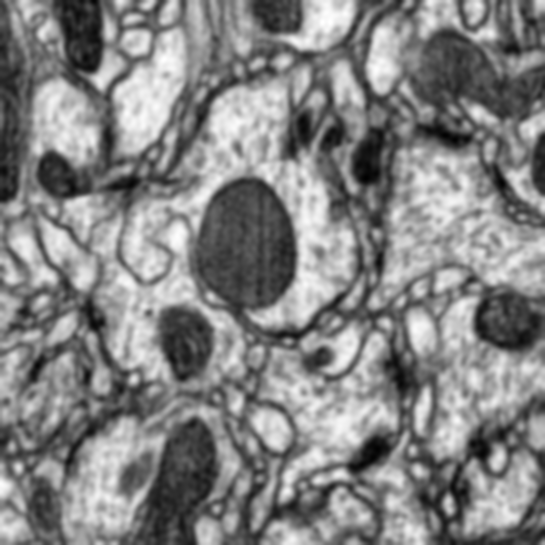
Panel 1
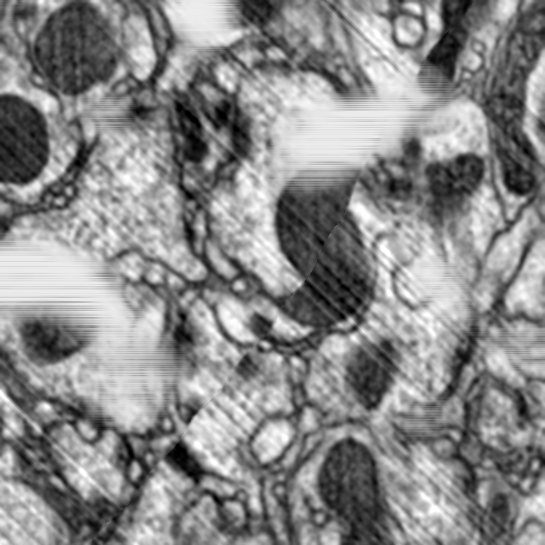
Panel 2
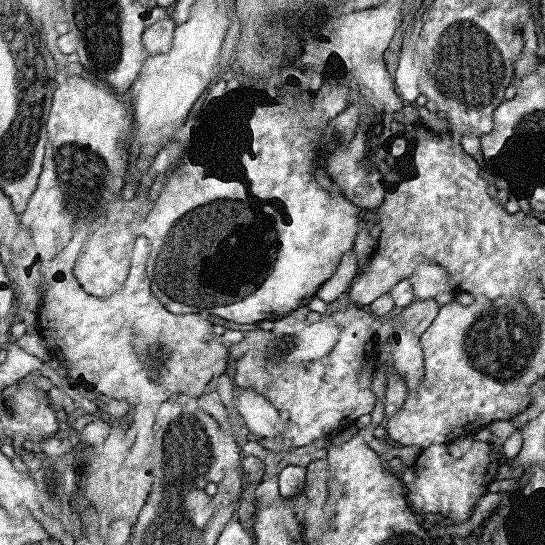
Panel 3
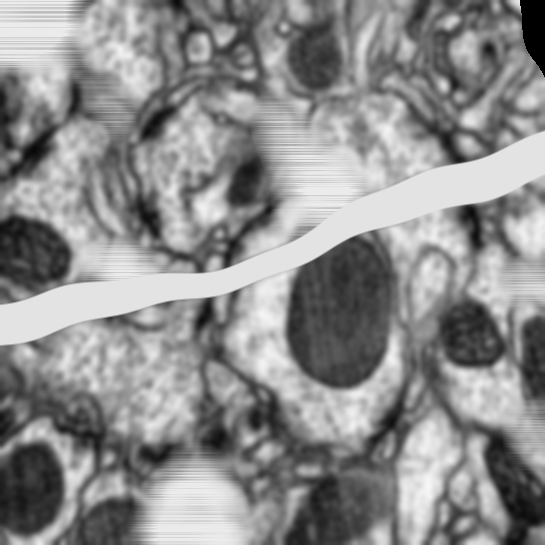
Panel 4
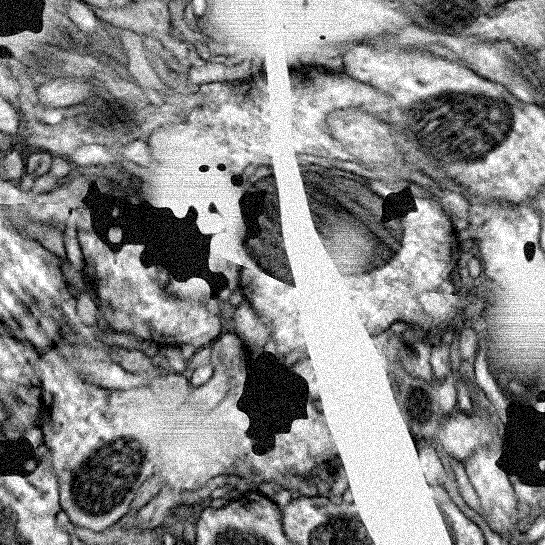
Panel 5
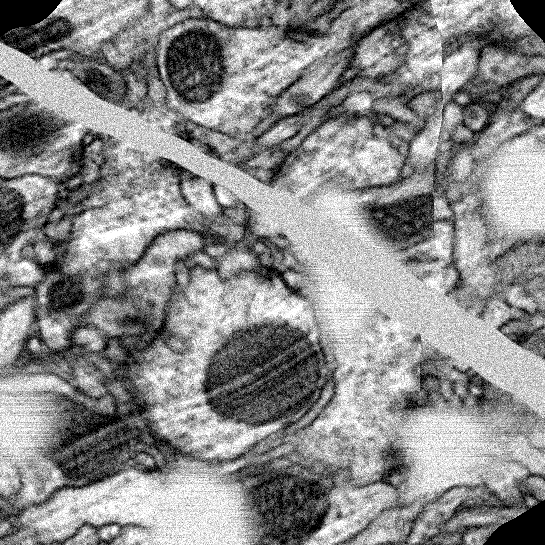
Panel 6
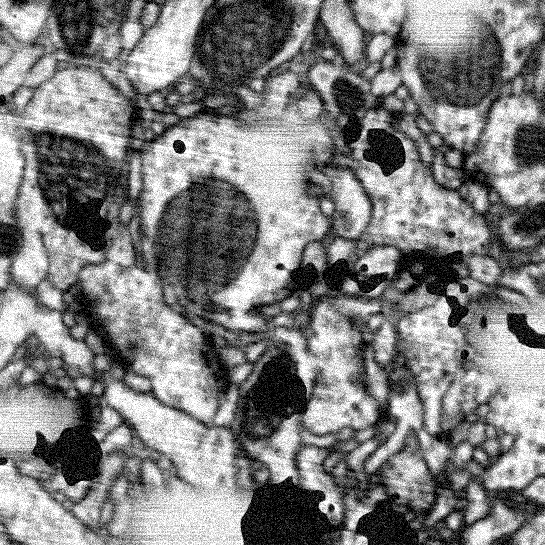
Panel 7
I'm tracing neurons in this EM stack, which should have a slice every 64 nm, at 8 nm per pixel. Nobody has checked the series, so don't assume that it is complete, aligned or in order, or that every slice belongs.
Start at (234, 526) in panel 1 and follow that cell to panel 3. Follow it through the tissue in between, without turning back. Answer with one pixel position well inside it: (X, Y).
(222, 516)

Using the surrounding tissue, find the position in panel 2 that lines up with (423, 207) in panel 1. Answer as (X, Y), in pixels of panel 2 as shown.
(148, 184)

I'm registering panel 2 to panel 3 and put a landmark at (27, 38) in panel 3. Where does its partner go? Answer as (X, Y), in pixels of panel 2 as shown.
(512, 56)

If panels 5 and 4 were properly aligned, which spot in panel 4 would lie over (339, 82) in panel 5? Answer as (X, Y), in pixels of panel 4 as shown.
(467, 246)

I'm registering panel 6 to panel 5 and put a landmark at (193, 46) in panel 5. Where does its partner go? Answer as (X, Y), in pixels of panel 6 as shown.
(526, 318)

